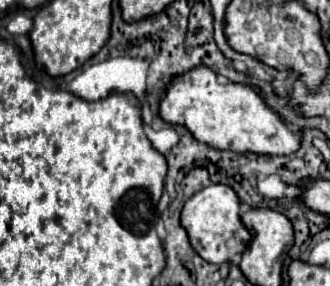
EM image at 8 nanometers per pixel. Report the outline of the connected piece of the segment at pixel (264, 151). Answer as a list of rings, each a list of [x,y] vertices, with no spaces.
[[[196,67],[182,77],[174,77],[172,85],[166,91],[166,97],[160,103],[160,117],[166,123],[184,125],[200,143],[206,143],[216,149],[230,149],[236,153],[258,153],[258,155],[292,155],[300,149],[300,133],[290,131],[284,117],[280,117],[272,107],[268,107],[264,95],[246,83],[218,83],[216,73],[208,67]]]

